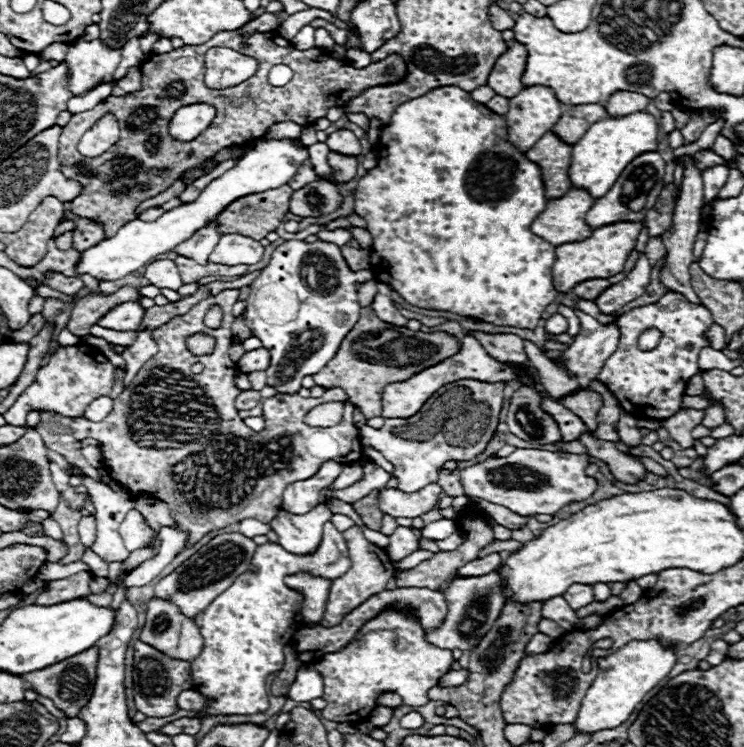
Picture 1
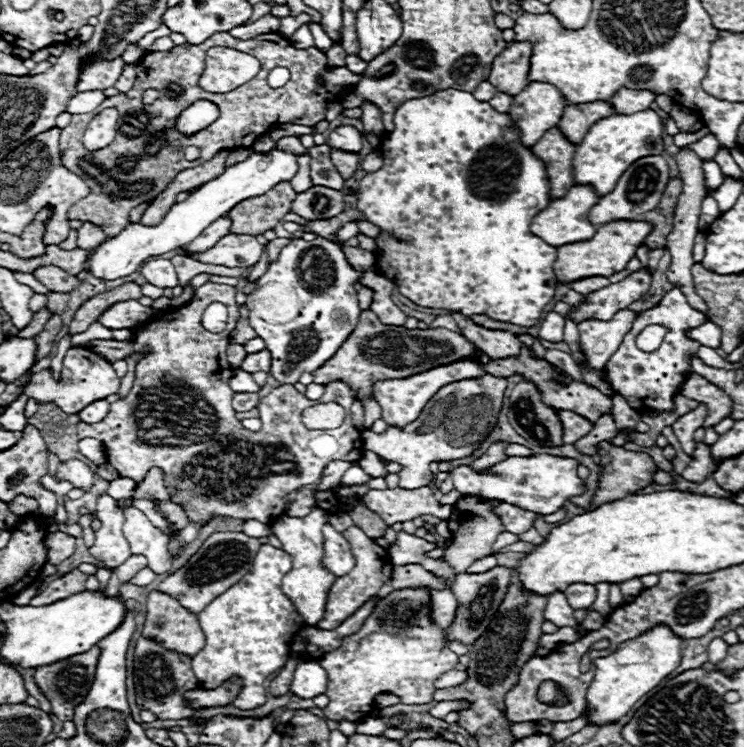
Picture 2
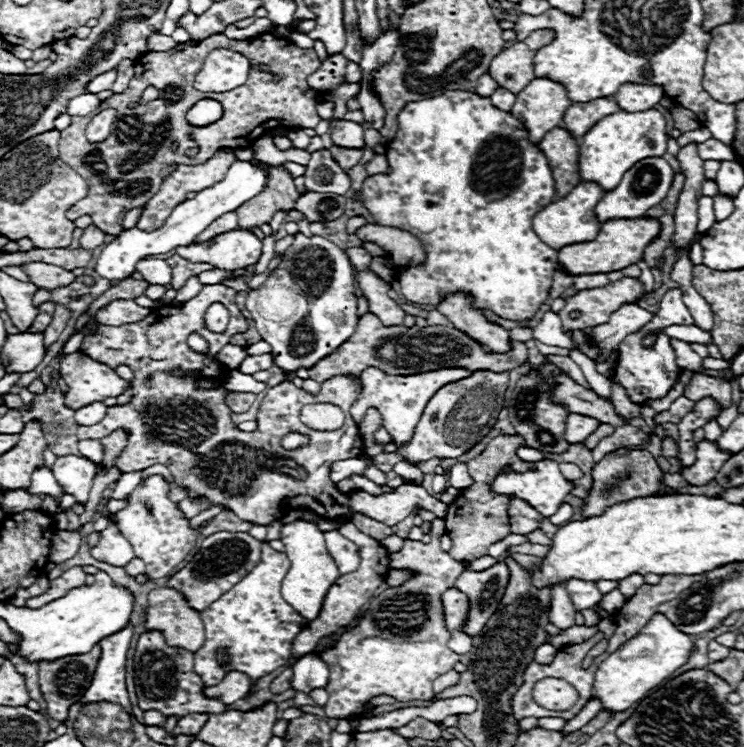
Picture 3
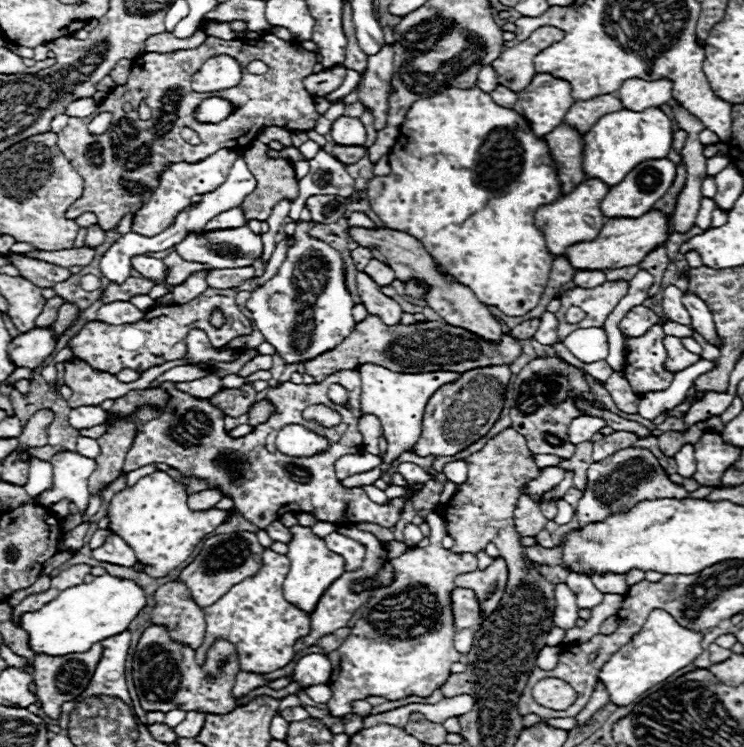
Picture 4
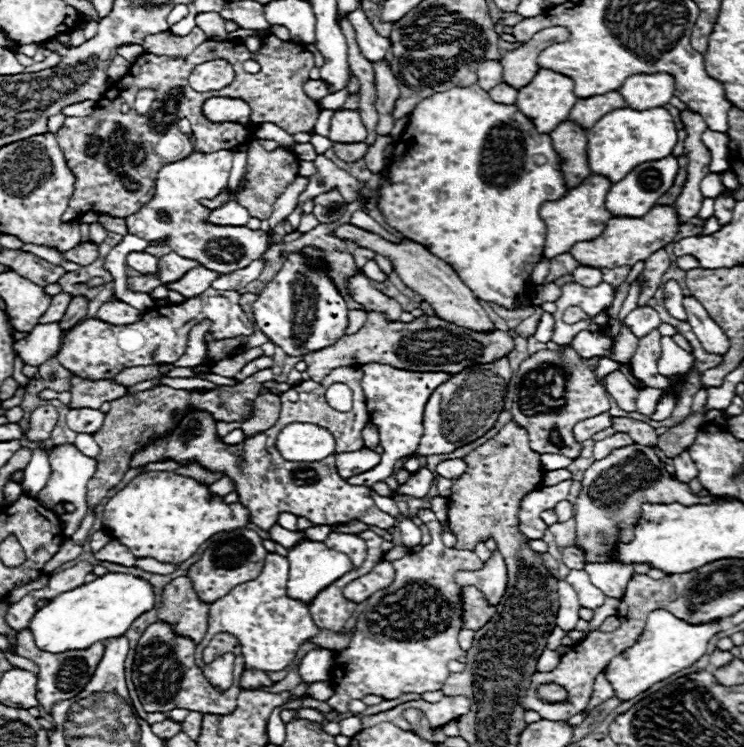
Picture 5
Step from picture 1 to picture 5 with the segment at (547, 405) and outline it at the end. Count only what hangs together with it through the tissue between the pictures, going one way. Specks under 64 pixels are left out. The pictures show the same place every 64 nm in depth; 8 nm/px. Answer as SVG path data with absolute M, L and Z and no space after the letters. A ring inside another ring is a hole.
M604 412L604 414L598 414L598 416L594 416L594 418L586 418L584 422L578 422L578 424L574 426L574 438L576 438L578 442L584 442L584 440L592 438L596 432L600 432L600 430L612 426L610 418L612 418L612 416L610 416L608 412Z

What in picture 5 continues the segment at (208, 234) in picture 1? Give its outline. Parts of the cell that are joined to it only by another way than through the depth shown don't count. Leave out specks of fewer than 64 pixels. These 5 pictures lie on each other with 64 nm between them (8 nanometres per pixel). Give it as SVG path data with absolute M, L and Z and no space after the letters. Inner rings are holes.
M228 202L216 210L212 210L210 214L210 222L218 224L218 226L246 226L246 222L250 220L250 214L244 206L240 206L238 202Z

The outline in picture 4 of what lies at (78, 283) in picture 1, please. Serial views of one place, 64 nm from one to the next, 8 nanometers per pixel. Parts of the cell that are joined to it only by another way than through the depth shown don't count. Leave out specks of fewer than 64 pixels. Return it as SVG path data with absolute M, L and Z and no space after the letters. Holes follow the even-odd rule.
M8 252L8 256L12 258L12 264L20 270L20 274L24 278L28 278L30 282L36 282L36 286L40 286L40 288L54 288L58 282L64 282L70 278L70 270L66 270L62 266L26 258L26 256L14 254L14 252Z

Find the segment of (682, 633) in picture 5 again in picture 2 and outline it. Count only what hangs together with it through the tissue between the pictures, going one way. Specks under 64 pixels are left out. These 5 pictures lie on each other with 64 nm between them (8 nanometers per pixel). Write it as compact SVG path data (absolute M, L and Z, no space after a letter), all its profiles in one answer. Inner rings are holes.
M656 626L654 630L632 638L624 642L616 652L612 652L606 658L596 658L596 676L592 680L592 686L588 688L588 708L584 710L586 714L586 724L594 726L606 726L630 712L630 708L654 686L658 686L672 670L678 668L682 656L682 638L672 634L668 626Z

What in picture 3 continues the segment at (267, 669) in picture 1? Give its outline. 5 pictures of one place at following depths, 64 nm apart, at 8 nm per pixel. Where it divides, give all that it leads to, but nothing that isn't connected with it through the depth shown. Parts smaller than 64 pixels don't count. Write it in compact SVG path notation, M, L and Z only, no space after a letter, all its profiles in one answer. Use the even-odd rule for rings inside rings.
M338 530L324 532L324 538L326 538L328 554L332 554L332 560L336 562L340 574L354 572L358 568L358 564L360 564L358 548L350 540L346 540ZM262 544L260 562L252 574L244 576L232 590L200 612L206 626L206 642L194 654L194 670L200 674L200 678L204 678L206 686L216 686L232 670L246 674L254 686L262 676L290 662L292 640L308 626L308 620L298 616L298 612L280 594L280 582L288 570L288 556L272 550L268 544ZM218 648L224 648L230 654L230 664L218 664Z

